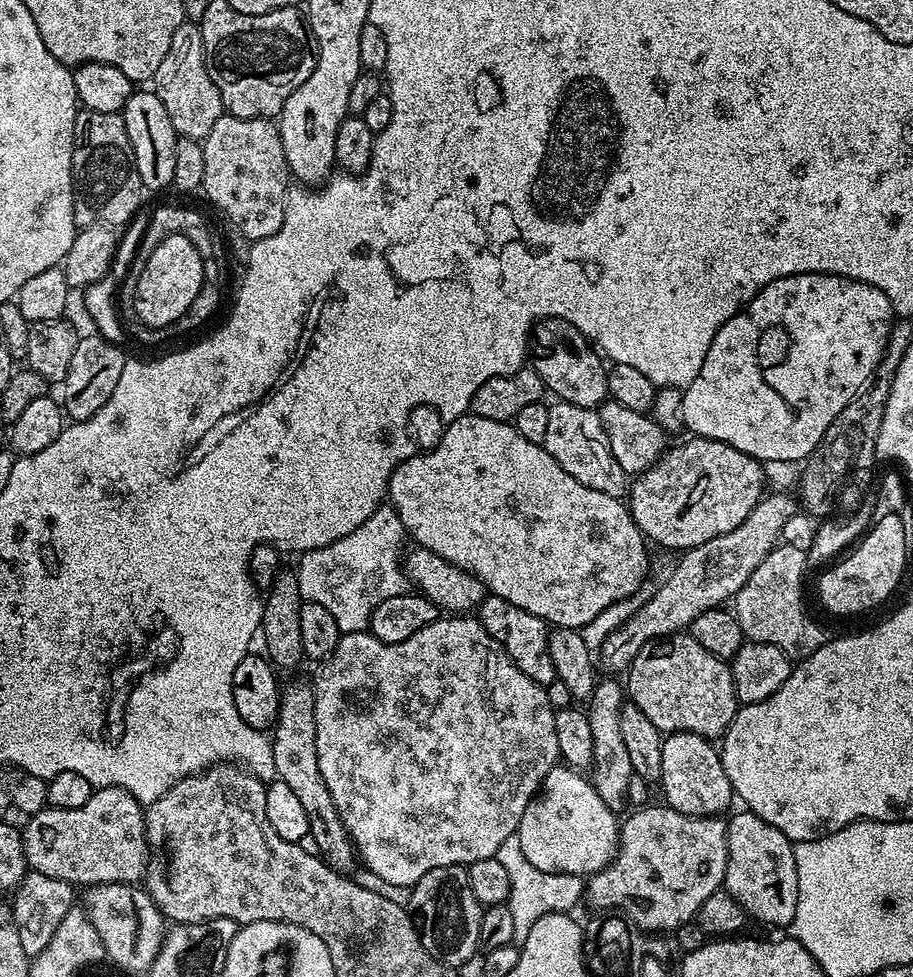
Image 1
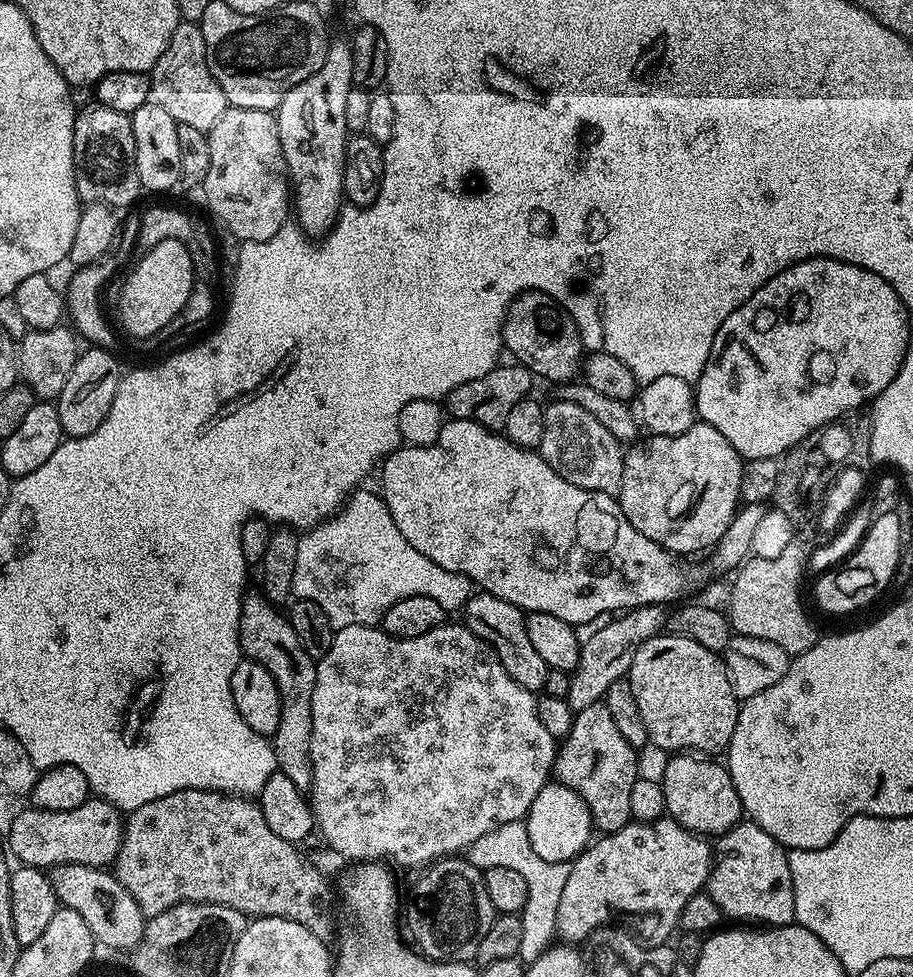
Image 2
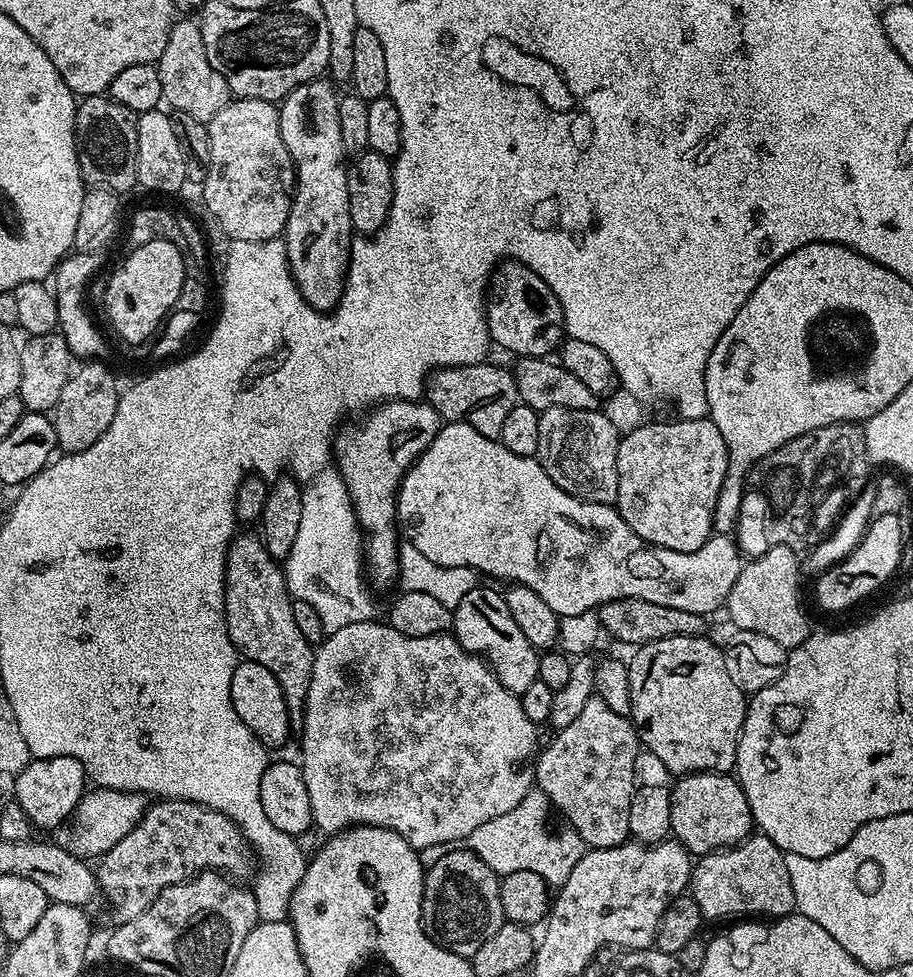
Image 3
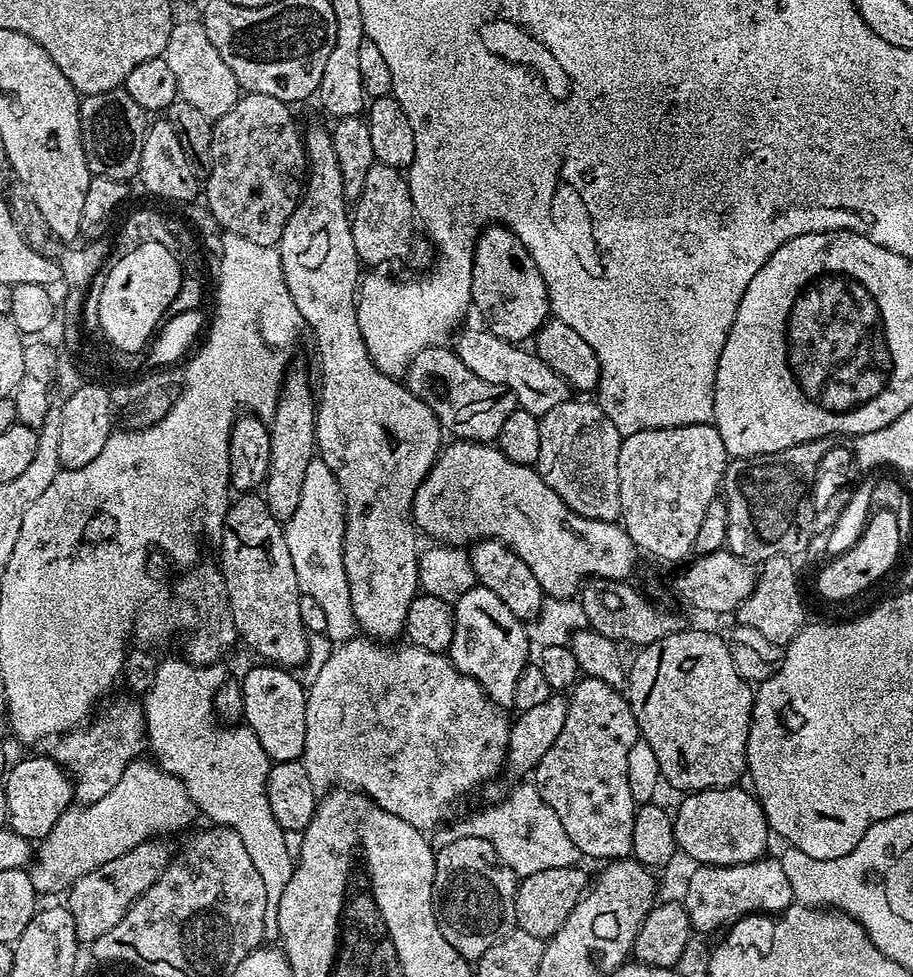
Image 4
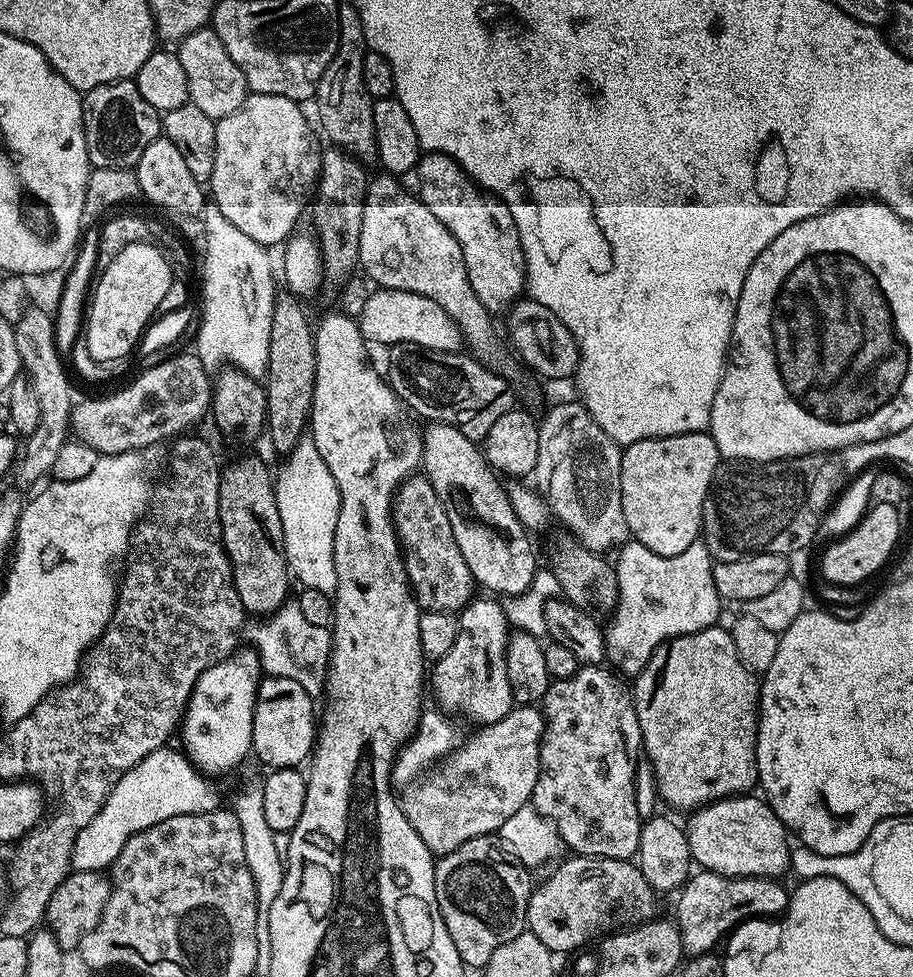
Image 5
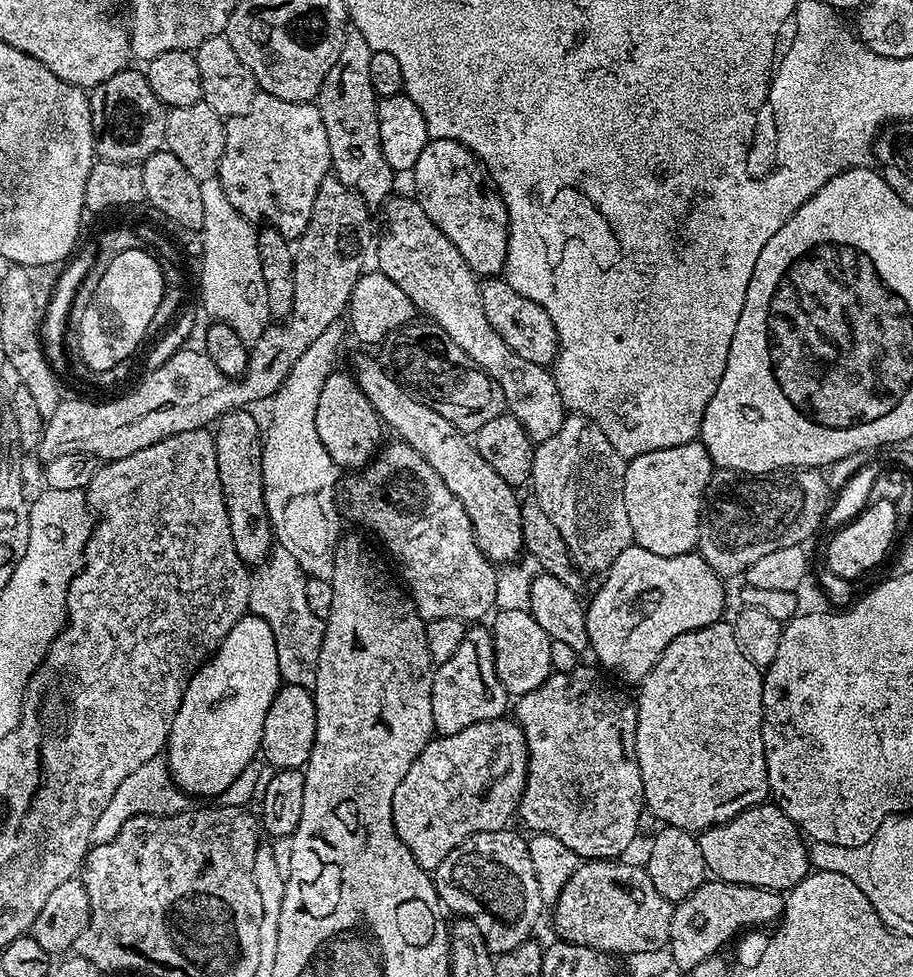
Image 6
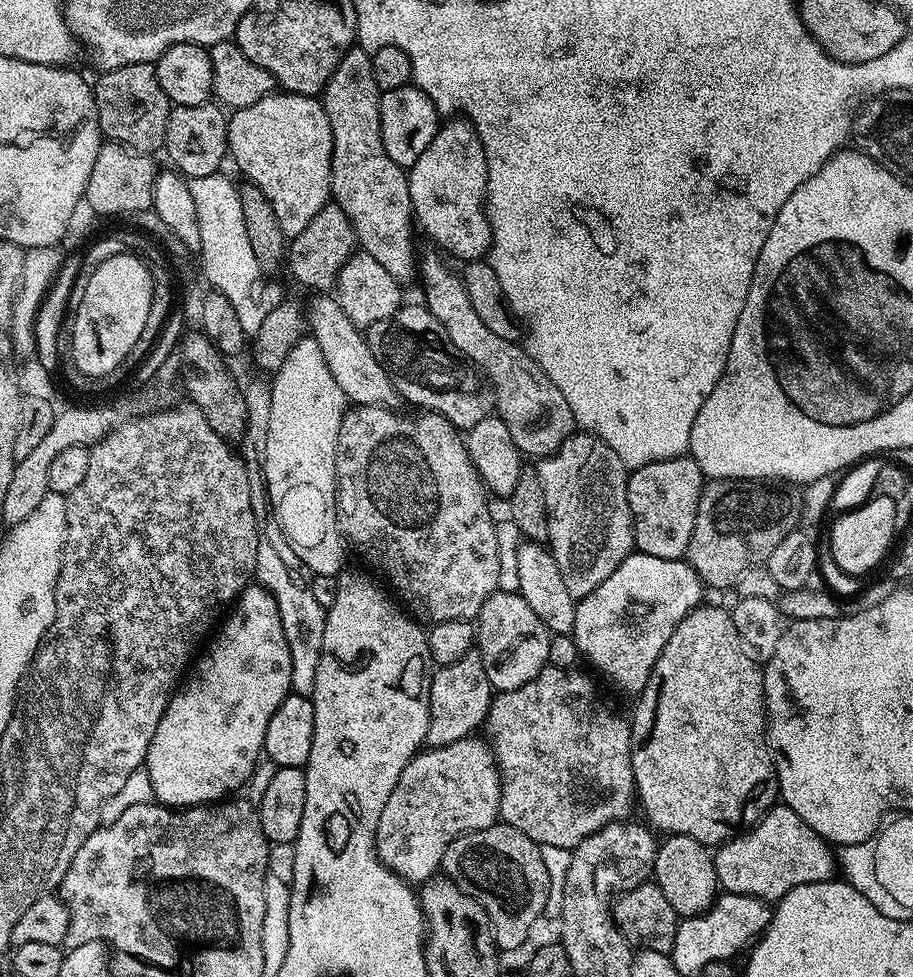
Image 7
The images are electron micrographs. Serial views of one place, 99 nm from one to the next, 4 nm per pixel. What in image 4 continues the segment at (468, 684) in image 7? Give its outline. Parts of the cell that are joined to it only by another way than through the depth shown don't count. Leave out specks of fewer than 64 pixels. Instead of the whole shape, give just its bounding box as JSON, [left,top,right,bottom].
[447,586,530,710]

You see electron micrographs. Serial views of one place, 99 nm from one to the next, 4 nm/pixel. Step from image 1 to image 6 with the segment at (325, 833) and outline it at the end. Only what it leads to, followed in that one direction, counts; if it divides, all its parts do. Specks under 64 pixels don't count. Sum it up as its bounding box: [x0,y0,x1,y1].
[214,410,274,566]

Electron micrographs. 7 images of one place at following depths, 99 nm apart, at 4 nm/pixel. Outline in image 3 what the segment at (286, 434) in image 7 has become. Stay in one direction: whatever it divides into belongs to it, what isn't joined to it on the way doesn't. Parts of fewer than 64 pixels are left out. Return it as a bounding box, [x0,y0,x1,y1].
[282,467,377,633]

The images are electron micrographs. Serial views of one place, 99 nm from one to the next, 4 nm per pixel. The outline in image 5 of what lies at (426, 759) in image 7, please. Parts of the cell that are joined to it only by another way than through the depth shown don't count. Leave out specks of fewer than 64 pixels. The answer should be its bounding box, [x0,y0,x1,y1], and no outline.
[403,706,543,857]

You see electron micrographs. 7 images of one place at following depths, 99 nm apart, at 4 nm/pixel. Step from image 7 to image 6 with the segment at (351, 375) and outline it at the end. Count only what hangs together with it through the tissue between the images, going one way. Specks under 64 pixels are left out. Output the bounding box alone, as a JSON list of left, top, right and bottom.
[354,356,524,566]

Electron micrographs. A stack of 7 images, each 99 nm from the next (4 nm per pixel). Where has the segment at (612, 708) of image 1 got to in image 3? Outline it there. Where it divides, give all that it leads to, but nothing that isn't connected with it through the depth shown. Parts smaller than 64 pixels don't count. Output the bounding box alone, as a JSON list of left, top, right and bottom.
[535,698,642,849]

